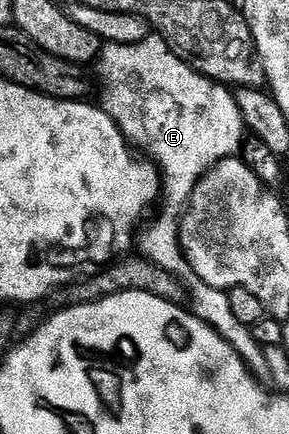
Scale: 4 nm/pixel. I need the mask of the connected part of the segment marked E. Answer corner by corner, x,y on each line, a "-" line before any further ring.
150,36
144,38
139,44
115,44
114,42
108,43
103,50
103,62
105,58
105,67
101,70
101,99
99,99
99,105
102,110
106,110
111,116
111,120
116,122
117,127
121,130
121,133
125,135
126,139
134,147
142,146
146,150
148,157
152,159
158,170
161,171
161,188
163,191
163,203
165,202
165,211
161,214
161,219
158,222
153,222
149,227
146,225
144,229
140,231
139,234
139,246
141,242
140,253
144,257
148,258
150,262
154,262
159,268
163,268
171,276
175,276
178,282
185,287
188,297
191,299
193,297
193,306
191,305
192,313
196,314
198,318
203,319
211,329
215,332
219,332
219,336
223,336
223,340
227,340
227,344
231,344
231,348
235,348
235,352
243,360
243,364
247,367
250,372
252,372
254,378
262,384
269,384
273,382
273,370
269,366
269,361
265,355
265,347
262,346
255,340
255,336
252,335
250,327
244,326
238,318
234,316
231,312
231,304
229,303
228,293
224,290
216,290
211,288
208,284
204,282
199,275
193,271
191,264
187,260
184,250
181,249
181,223
179,219
182,217
183,211
188,203
189,197
193,195
193,189
197,187
197,181
204,174
207,173
210,168
215,164
222,162
224,158
235,158
242,153
243,147
247,141
247,129
244,122
243,116
240,114
240,108
237,107
236,100
234,98
234,91
228,86
222,86
219,82
212,82
210,78
205,77
204,74
195,72
191,69
188,64
183,60
179,60
179,56
175,56
175,52
171,52
171,48
166,42
162,40
159,36

